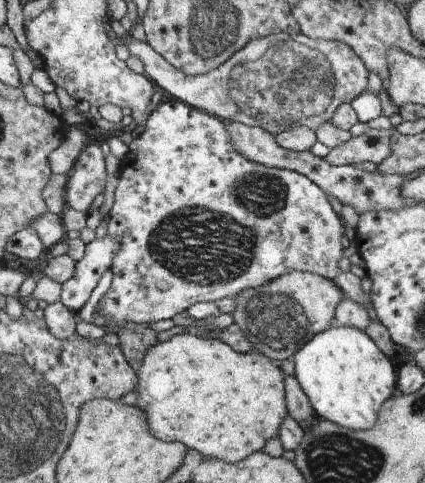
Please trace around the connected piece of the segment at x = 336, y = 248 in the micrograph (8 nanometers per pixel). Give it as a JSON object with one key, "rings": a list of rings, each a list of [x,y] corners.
{"rings":[[[163,102],[163,106],[157,106],[150,113],[144,126],[143,134],[129,144],[129,153],[126,155],[119,172],[119,186],[115,190],[115,203],[107,215],[109,223],[107,235],[119,239],[122,246],[112,263],[113,281],[111,286],[97,306],[98,312],[104,317],[102,321],[151,324],[156,321],[173,319],[176,314],[183,314],[192,305],[214,302],[224,298],[235,298],[244,289],[265,285],[289,271],[314,273],[331,280],[340,274],[341,270],[338,268],[338,264],[347,244],[344,234],[345,225],[341,224],[342,220],[335,214],[331,204],[327,201],[326,194],[317,184],[301,174],[286,169],[271,169],[243,159],[232,148],[227,128],[225,128],[222,119],[195,107],[187,108],[186,103]]]}

